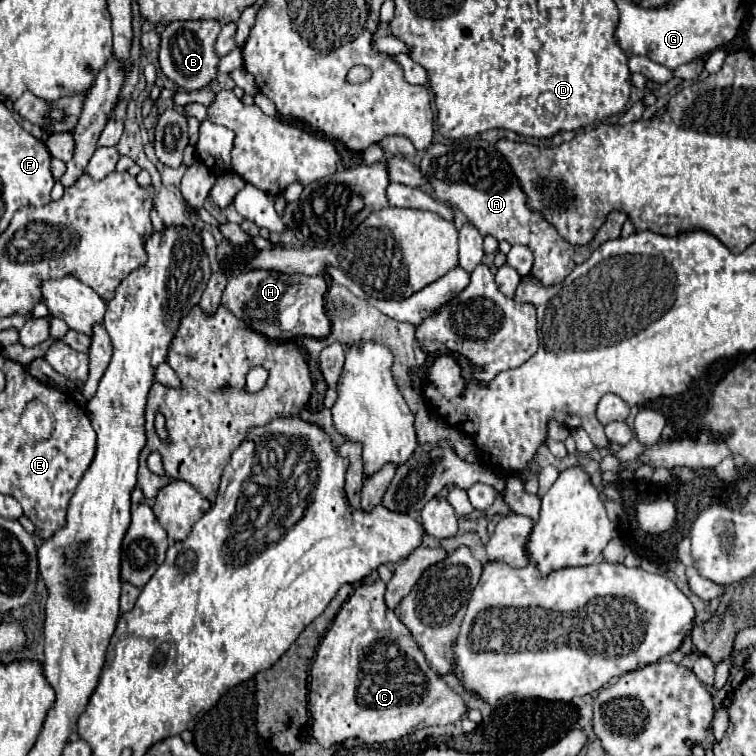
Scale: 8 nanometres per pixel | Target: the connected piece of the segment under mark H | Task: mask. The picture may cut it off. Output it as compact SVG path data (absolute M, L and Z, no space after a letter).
M256 268L232 274L228 278L228 286L222 294L222 306L228 308L236 318L244 320L248 328L270 340L286 342L292 338L296 340L296 336L326 338L330 334L330 318L324 308L326 292L328 282L324 276L290 276L284 272Z

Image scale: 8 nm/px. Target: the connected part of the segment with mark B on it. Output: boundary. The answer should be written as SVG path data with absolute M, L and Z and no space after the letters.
M190 20L190 22L172 22L162 32L160 42L160 68L168 80L178 84L184 90L202 90L218 74L220 56L216 54L216 38L220 34L220 24L216 20Z

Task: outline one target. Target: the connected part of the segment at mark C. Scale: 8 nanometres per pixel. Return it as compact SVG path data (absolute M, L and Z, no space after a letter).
M376 580L370 586L358 586L336 614L322 644L318 646L310 670L308 702L312 698L312 706L308 710L312 718L312 736L324 748L330 748L348 738L358 738L364 744L384 744L410 736L426 726L452 724L466 714L464 700L428 668L428 662L408 628L404 628L394 610L386 608L384 588L386 584L382 580Z

